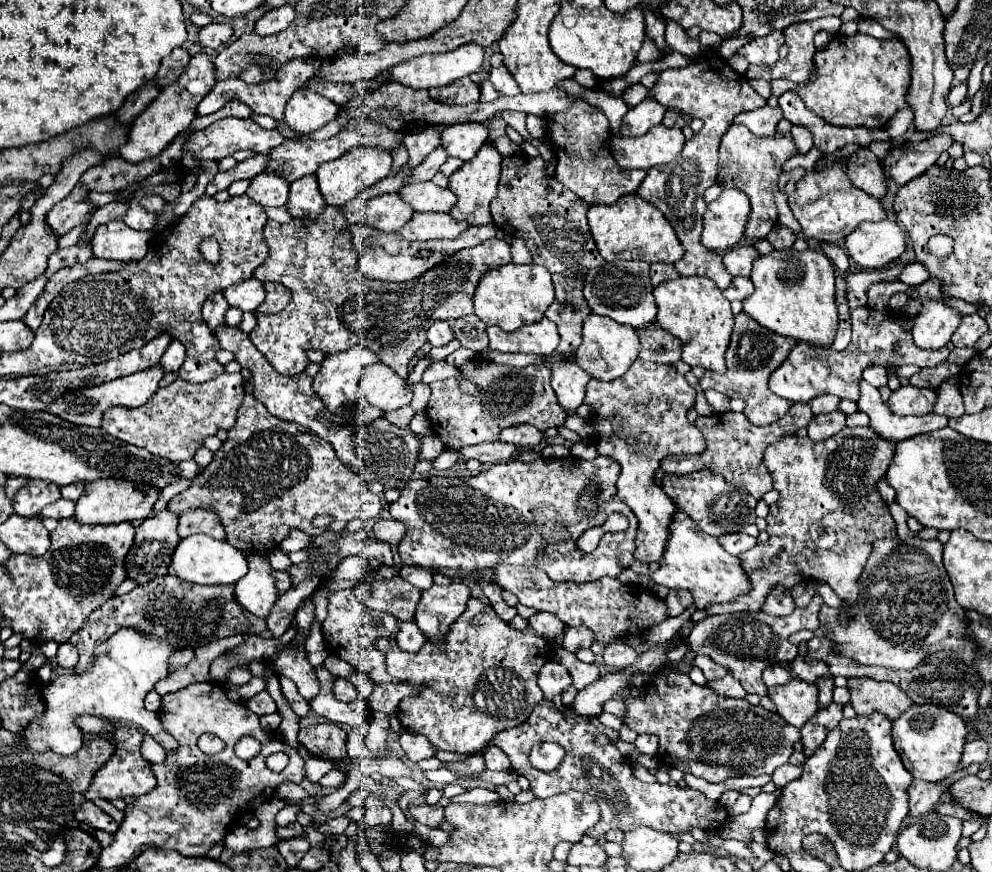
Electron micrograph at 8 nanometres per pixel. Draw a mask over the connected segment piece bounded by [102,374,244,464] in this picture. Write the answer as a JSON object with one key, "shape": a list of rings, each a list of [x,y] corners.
{"shape":[[[220,374],[204,384],[188,384],[186,380],[176,378],[170,386],[156,390],[156,394],[136,410],[118,406],[106,410],[102,428],[122,442],[146,448],[148,452],[178,464],[182,460],[192,460],[196,450],[202,448],[204,438],[234,426],[242,398],[244,386],[240,374]]]}

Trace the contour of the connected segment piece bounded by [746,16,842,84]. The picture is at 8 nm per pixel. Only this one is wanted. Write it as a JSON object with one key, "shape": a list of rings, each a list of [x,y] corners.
{"shape":[[[820,18],[814,22],[802,22],[802,24],[792,24],[784,30],[786,36],[786,44],[790,48],[788,56],[784,60],[776,62],[776,70],[772,70],[772,66],[754,66],[750,65],[746,76],[752,80],[764,78],[764,80],[774,80],[774,78],[788,78],[796,84],[800,82],[808,82],[808,70],[812,70],[814,66],[814,34],[820,30],[826,32],[838,32],[842,26],[840,18]]]}

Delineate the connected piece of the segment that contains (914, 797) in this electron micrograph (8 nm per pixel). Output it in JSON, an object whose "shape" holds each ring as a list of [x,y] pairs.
{"shape":[[[958,770],[956,774],[952,774],[950,778],[942,780],[942,782],[924,782],[924,780],[912,780],[908,794],[910,794],[910,816],[922,816],[926,812],[930,812],[936,802],[942,798],[944,792],[948,792],[948,788],[960,780],[966,772]]]}

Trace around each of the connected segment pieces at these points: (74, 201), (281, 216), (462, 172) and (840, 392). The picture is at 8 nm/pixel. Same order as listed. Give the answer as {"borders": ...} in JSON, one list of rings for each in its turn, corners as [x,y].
{"borders":[[[[74,188],[74,192],[70,192],[62,202],[58,202],[46,216],[48,224],[52,226],[52,230],[62,236],[66,232],[70,232],[74,226],[88,222],[92,218],[92,212],[96,210],[94,204],[80,204],[80,188]]],[[[286,206],[266,207],[266,214],[269,219],[279,223],[289,223],[293,219]]],[[[486,142],[484,148],[480,148],[472,160],[468,160],[462,168],[458,168],[450,176],[448,188],[458,196],[458,202],[450,210],[452,218],[464,220],[464,222],[468,222],[468,226],[492,224],[490,202],[496,196],[496,188],[498,188],[498,180],[500,180],[500,162],[502,162],[502,158],[496,154],[496,150],[492,150],[490,142]]],[[[870,306],[856,308],[850,312],[852,316],[852,342],[846,350],[812,350],[812,346],[794,346],[790,356],[780,364],[770,376],[770,390],[780,398],[792,402],[808,402],[820,394],[834,394],[838,398],[854,400],[860,398],[858,382],[862,380],[862,370],[870,364],[882,366],[902,366],[902,364],[916,364],[916,366],[938,366],[942,364],[950,350],[920,350],[912,346],[912,318],[896,314],[892,318],[890,310],[876,312]]]]}

